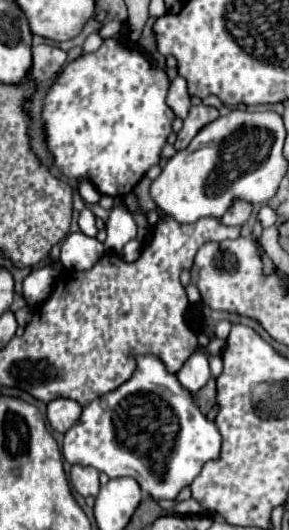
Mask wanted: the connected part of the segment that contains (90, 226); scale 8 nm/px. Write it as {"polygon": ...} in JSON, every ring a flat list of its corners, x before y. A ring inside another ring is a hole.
{"polygon":[[84,208,80,212,80,218,78,218,78,224,80,224,80,230,86,234,86,236,96,236,96,226,94,226,94,214,90,212,90,208]]}

